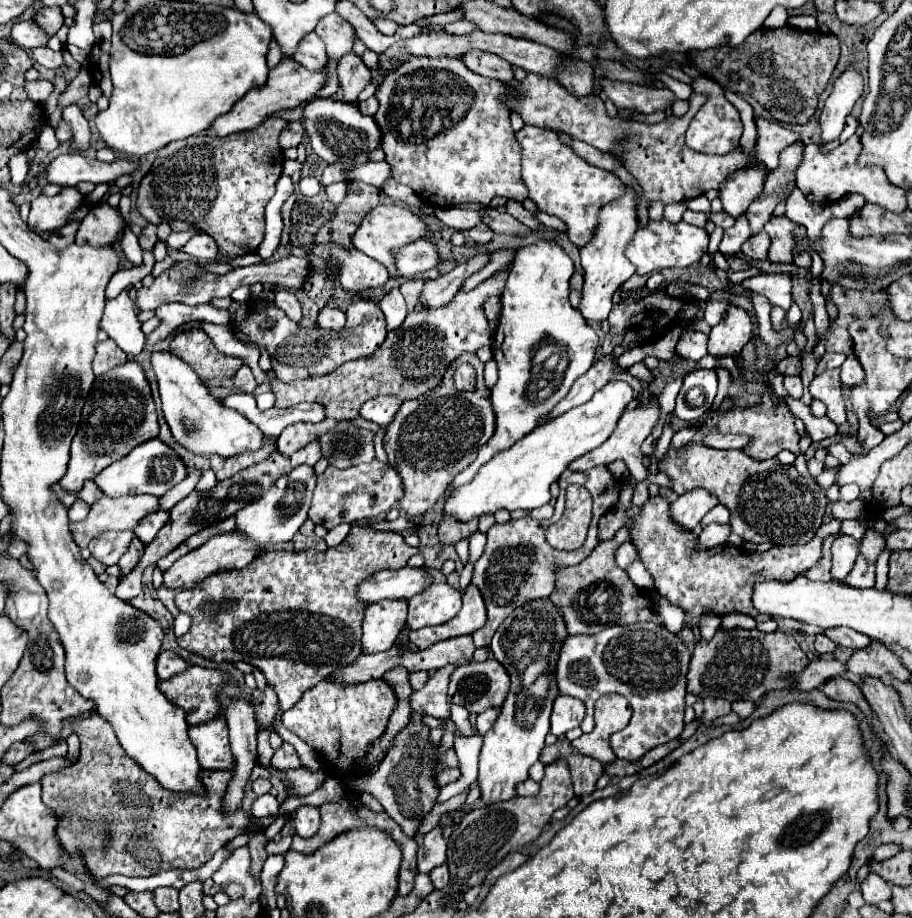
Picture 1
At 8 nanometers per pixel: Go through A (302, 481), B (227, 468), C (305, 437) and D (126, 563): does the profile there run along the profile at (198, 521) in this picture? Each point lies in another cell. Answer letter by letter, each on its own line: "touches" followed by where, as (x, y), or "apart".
A: touches (264, 494)
B: touches (247, 467)
C: touches (282, 454)
D: touches (136, 566)

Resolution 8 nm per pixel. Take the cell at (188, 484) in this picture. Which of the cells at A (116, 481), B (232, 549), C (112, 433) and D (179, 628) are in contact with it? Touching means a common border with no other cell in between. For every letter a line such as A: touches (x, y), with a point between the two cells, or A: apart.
A: touches (174, 486)
B: apart
C: apart
D: apart

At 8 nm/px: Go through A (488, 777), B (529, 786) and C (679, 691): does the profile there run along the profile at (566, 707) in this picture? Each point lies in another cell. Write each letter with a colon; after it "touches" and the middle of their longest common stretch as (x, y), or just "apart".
A: touches (551, 712)
B: apart
C: touches (578, 699)

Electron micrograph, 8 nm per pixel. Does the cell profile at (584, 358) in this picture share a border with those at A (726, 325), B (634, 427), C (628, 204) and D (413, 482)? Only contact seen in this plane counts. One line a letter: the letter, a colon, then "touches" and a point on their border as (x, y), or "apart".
A: apart
B: apart
C: touches (582, 316)
D: touches (481, 445)

